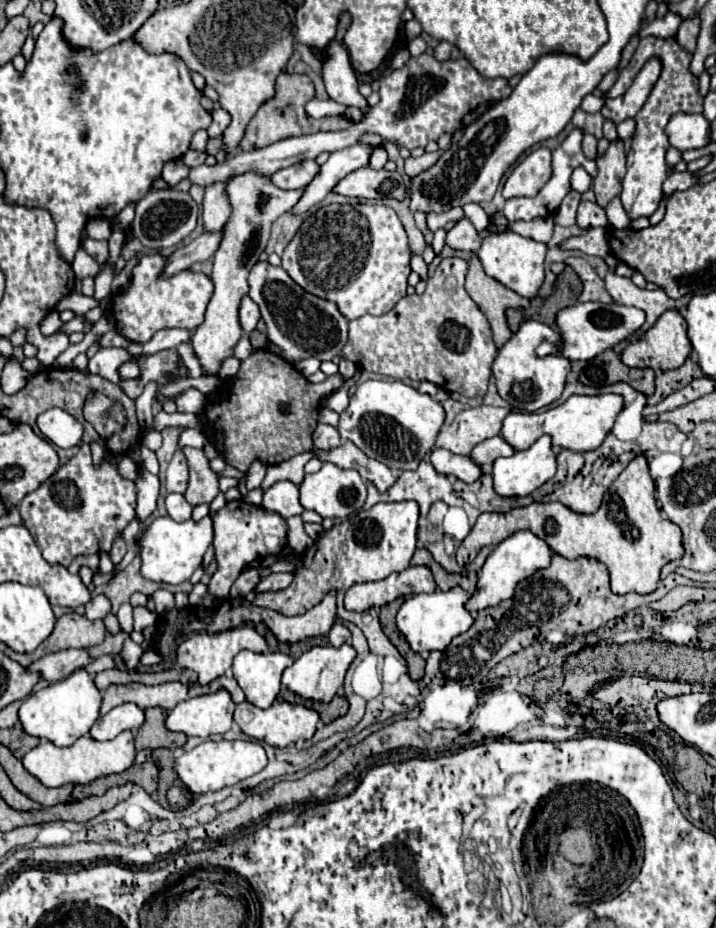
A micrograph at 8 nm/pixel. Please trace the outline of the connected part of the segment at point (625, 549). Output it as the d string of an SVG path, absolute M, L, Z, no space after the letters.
M642 455L632 459L610 485L594 515L574 513L558 501L532 503L508 513L482 513L456 553L458 565L464 567L480 553L482 547L494 547L516 531L532 531L544 539L554 553L566 559L594 557L602 561L610 571L610 583L616 595L654 593L660 581L660 569L672 559L680 559L684 555L682 531L678 525L660 515L654 499L654 479L648 473L648 461Z

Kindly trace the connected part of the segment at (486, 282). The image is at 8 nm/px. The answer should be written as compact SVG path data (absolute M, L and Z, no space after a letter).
M448 245L442 249L442 255L440 255L440 257L436 257L436 261L428 267L428 269L430 269L430 273L436 269L438 259L442 259L442 257L454 257L454 255L456 255L456 257L462 257L462 259L466 259L466 261L468 261L470 269L468 269L468 275L466 275L466 291L468 291L468 295L472 297L472 301L480 307L480 311L488 317L490 327L492 327L492 333L494 333L494 343L496 343L496 347L498 347L498 349L502 349L502 343L506 343L506 339L510 339L510 335L512 335L512 331L508 329L508 321L506 321L506 309L520 309L520 307L528 307L528 305L530 305L530 299L520 297L518 293L514 293L514 291L506 289L506 287L504 287L502 283L498 283L496 279L488 277L488 275L484 273L482 263L480 263L480 259L476 257L476 253L454 251L454 249L450 249Z

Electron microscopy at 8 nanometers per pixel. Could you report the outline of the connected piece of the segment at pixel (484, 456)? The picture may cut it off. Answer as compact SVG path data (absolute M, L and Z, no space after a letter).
M498 435L478 443L478 447L474 447L474 451L470 453L470 459L474 459L474 463L478 463L478 467L484 469L492 465L498 457L510 457L510 455L514 455L514 449Z

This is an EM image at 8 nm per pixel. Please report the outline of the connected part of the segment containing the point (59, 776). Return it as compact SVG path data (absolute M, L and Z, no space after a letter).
M122 731L112 741L94 741L92 737L84 735L70 747L56 747L50 741L40 741L40 745L28 751L22 759L22 765L30 775L34 775L46 787L62 787L66 783L90 785L98 777L106 777L112 773L122 773L134 763L134 737L130 731Z

